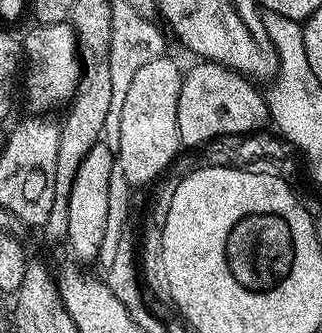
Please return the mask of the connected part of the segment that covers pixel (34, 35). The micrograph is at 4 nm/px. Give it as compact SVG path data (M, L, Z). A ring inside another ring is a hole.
M68 22L56 23L55 25L33 25L33 28L26 33L23 38L23 59L29 68L24 68L23 83L25 79L25 95L29 98L29 103L34 107L34 112L45 113L48 107L53 107L56 103L68 104L72 100L73 94L77 91L77 82L81 80L81 65L77 58L77 36L73 33L73 28Z

